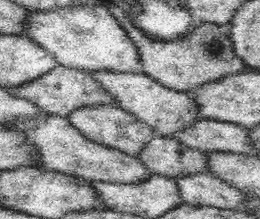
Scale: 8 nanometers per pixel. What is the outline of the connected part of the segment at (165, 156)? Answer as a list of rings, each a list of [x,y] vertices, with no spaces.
[[[157,135],[136,158],[140,158],[155,174],[169,178],[212,174],[208,152],[187,147],[170,137]]]

